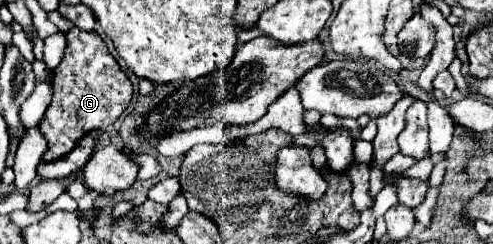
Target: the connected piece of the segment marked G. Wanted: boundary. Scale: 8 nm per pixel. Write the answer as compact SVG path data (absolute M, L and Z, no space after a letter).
M72 27L66 33L66 51L62 63L54 69L54 99L40 121L40 129L48 141L44 163L70 153L84 133L110 127L132 99L132 83L110 55L106 43L96 31Z

